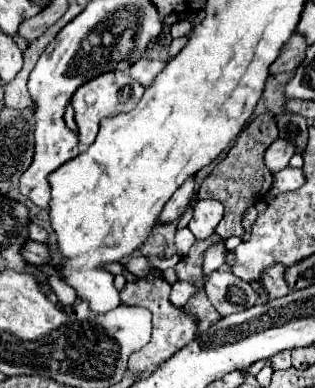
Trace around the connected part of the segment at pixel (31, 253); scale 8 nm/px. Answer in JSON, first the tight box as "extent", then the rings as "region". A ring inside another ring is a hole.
{"extent":[22,241,50,265],"region":[[[28,241],[26,247],[22,249],[22,257],[30,263],[30,265],[46,265],[50,261],[50,251],[46,245],[36,243],[36,241]]]}

